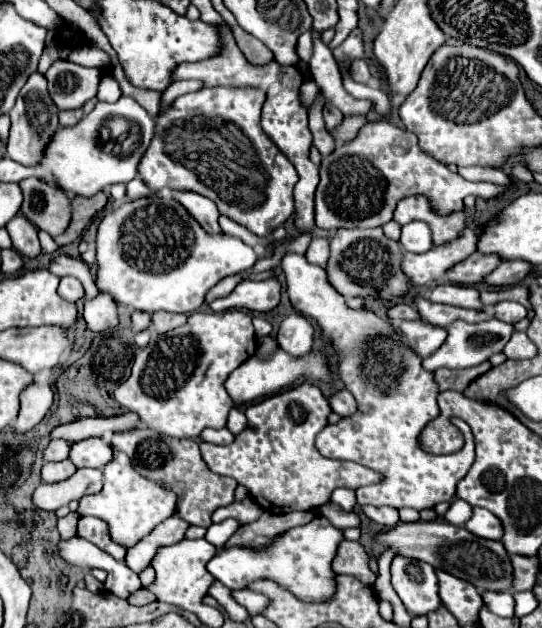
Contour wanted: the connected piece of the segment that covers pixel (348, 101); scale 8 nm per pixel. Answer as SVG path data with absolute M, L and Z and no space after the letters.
M312 30L312 34L314 34L314 54L310 60L310 72L312 72L312 78L318 84L320 92L346 118L348 116L364 116L370 110L372 102L370 100L356 100L354 96L350 96L344 90L340 74L338 74L338 64L332 56L332 50L320 40L320 36L314 30Z

